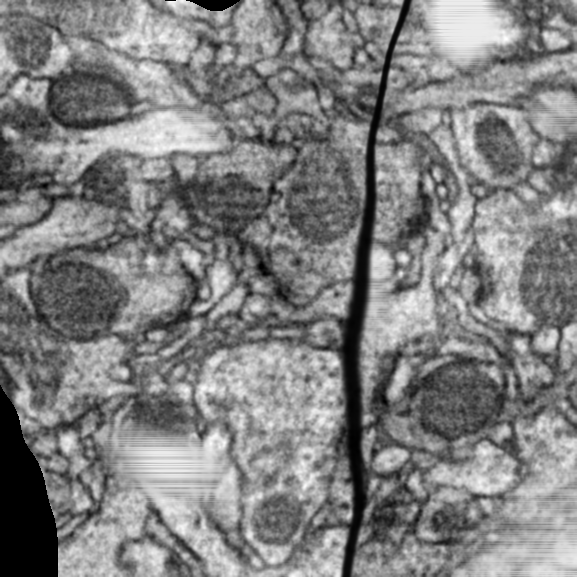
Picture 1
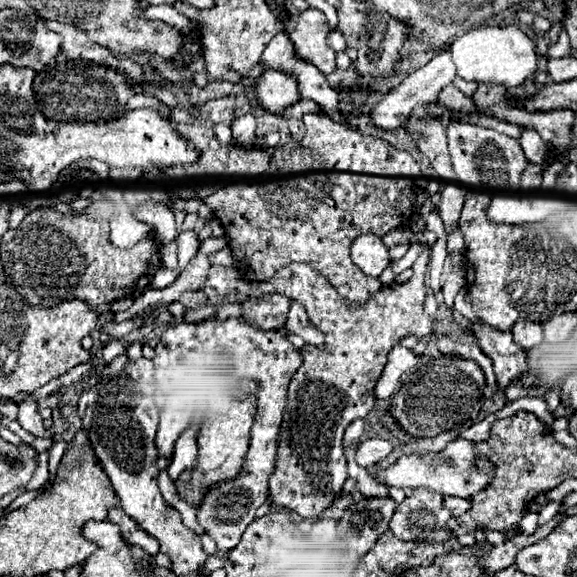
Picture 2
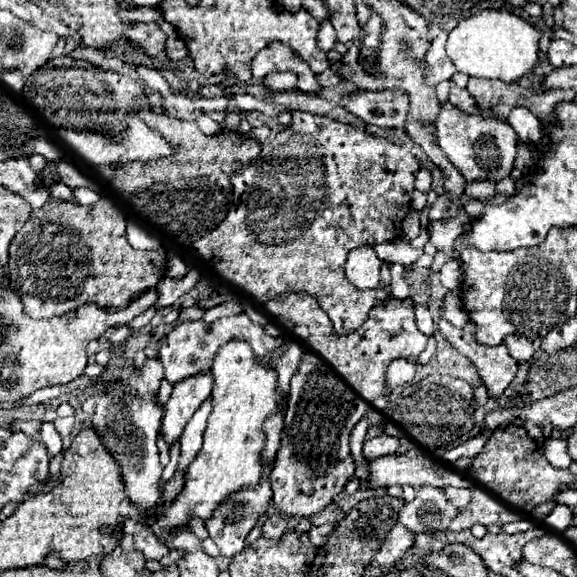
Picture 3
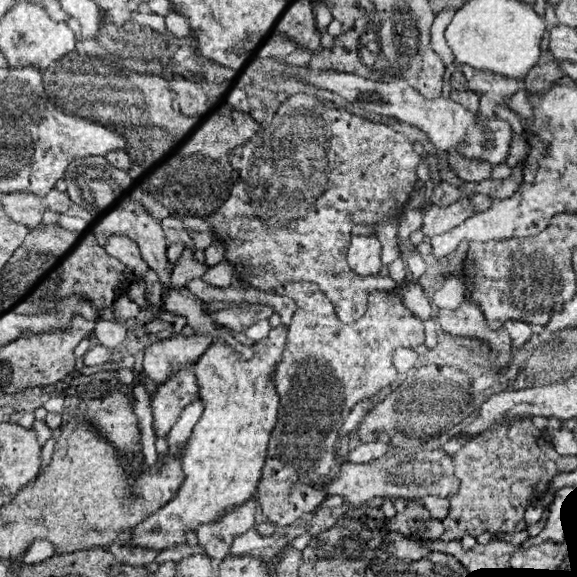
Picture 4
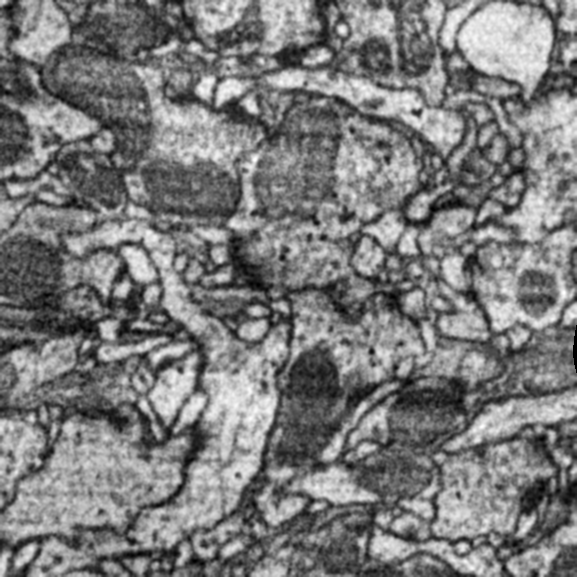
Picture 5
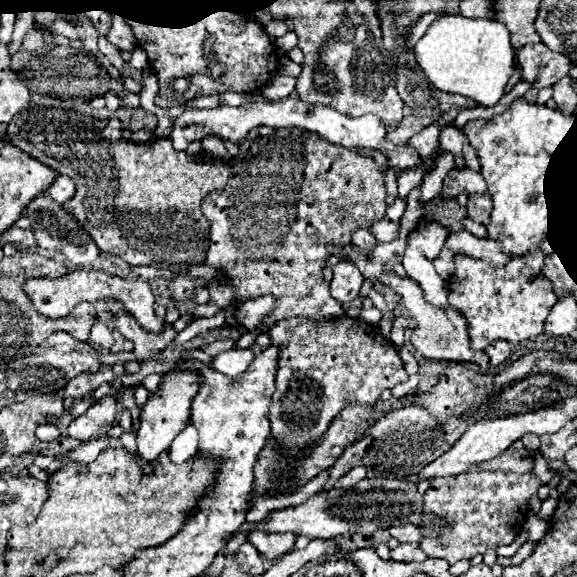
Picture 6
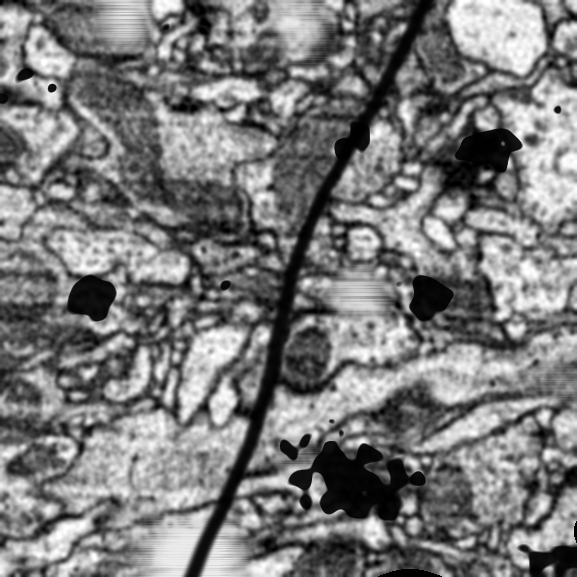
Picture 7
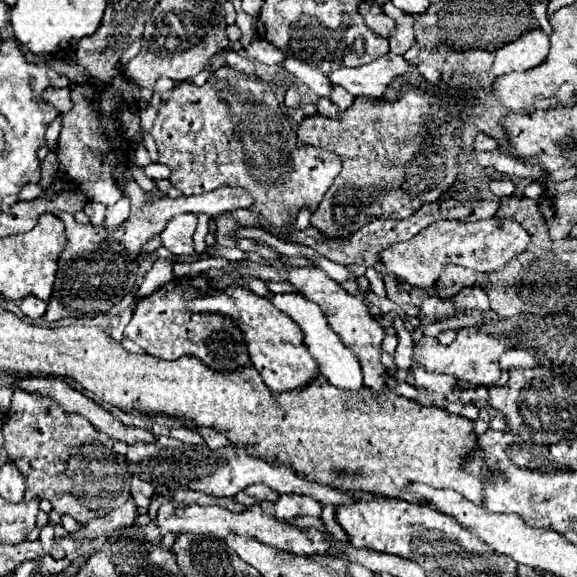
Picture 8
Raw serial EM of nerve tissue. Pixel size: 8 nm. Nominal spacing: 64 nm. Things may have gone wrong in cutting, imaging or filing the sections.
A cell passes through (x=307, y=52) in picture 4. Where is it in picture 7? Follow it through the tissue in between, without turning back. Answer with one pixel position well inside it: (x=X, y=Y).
(x=344, y=59)

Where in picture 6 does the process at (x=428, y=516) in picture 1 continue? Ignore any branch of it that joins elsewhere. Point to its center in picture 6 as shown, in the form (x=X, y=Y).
(x=406, y=554)

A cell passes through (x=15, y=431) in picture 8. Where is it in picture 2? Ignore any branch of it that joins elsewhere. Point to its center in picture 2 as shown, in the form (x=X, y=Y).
(x=528, y=460)

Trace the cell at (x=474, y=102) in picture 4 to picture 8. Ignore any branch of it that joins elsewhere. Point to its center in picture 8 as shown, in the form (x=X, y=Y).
(x=60, y=98)

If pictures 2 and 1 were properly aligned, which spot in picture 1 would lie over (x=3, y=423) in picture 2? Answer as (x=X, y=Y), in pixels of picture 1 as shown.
(x=44, y=454)

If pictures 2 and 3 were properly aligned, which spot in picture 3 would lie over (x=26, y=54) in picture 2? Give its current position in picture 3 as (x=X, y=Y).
(x=15, y=55)

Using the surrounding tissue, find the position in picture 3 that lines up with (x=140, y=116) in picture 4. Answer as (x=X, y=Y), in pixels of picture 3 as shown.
(x=118, y=123)

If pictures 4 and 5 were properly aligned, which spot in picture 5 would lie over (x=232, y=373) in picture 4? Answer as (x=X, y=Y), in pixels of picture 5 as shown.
(x=231, y=374)

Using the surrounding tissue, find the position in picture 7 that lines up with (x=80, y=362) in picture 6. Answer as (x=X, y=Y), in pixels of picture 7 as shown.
(x=113, y=322)

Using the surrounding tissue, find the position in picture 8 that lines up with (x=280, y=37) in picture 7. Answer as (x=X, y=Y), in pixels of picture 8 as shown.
(x=299, y=22)

